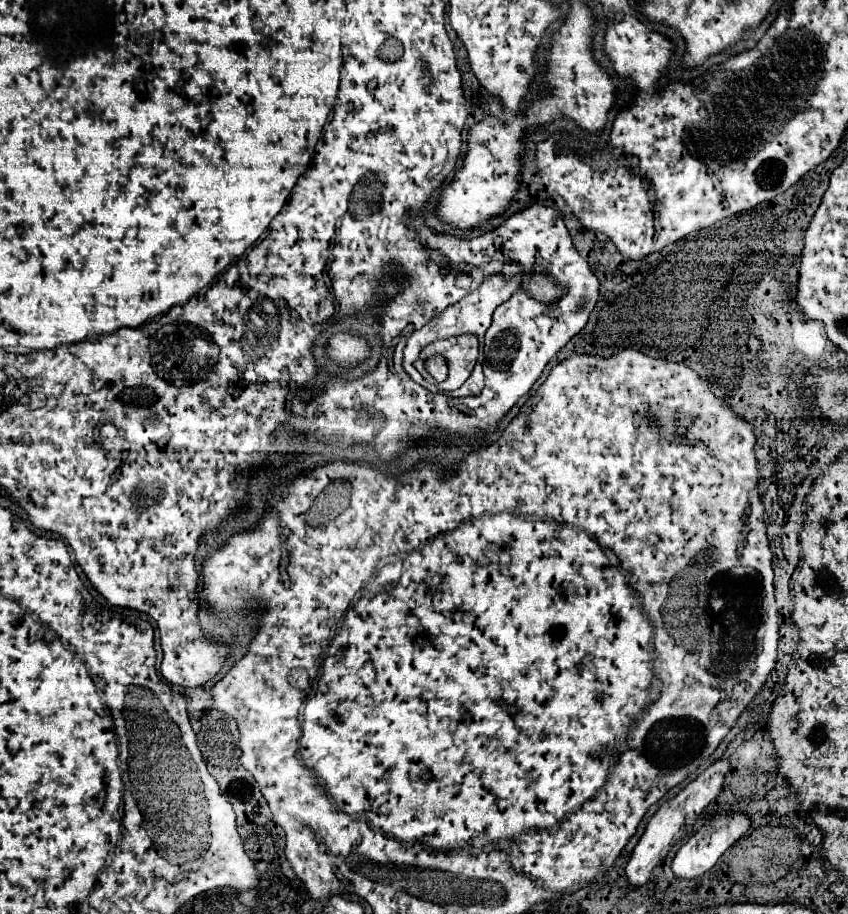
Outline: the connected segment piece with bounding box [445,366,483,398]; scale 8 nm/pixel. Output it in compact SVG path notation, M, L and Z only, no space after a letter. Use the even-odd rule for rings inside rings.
M475 366L475 370L471 372L471 376L461 388L445 394L451 398L459 398L459 396L477 396L481 390L483 390L483 372L481 372L481 366Z

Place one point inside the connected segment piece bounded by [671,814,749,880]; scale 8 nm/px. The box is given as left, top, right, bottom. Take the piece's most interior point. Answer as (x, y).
(700, 853)

